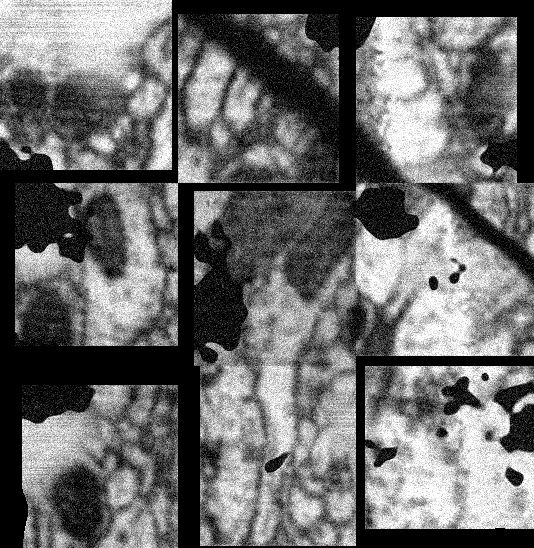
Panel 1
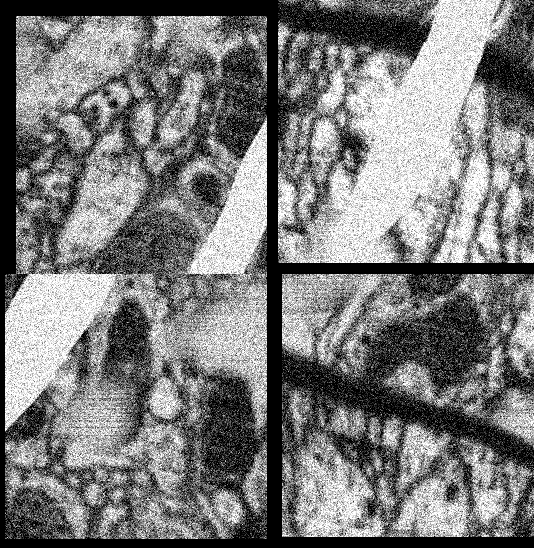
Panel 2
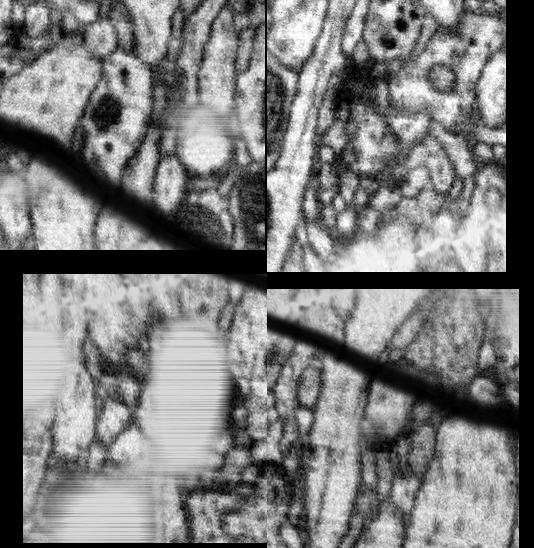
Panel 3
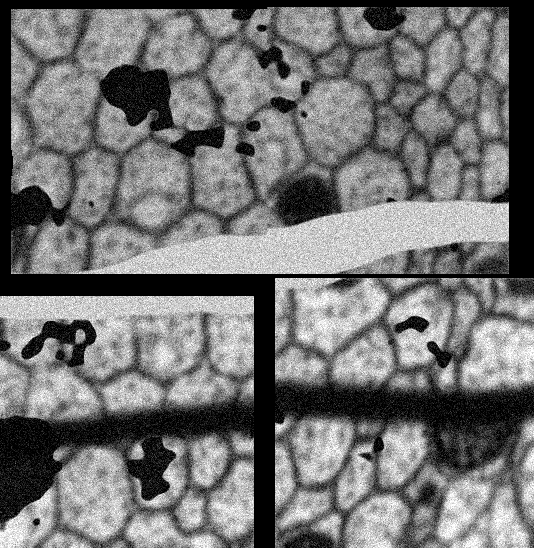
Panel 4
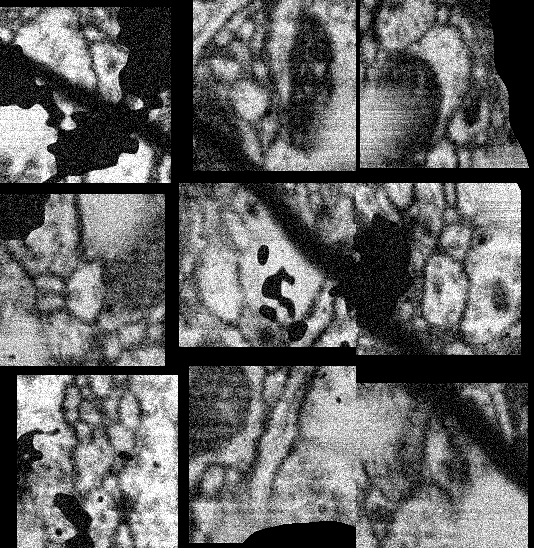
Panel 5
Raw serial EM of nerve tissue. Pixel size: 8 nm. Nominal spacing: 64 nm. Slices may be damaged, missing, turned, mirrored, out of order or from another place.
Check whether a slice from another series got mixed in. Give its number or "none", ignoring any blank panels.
4

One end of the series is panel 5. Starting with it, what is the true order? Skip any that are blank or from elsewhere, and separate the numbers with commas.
5, 2, 1, 3

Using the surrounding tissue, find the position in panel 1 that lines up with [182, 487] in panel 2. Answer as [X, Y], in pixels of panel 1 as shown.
[437, 153]

